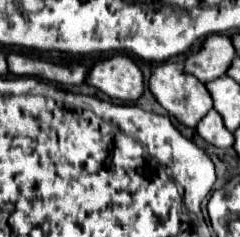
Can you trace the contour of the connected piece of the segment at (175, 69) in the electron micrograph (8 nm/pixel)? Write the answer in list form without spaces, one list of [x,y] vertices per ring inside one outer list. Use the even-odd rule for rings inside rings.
[[[163,62],[159,64],[153,74],[151,74],[151,80],[149,80],[149,88],[153,92],[153,96],[157,98],[157,102],[169,112],[173,114],[179,122],[183,122],[185,126],[189,128],[195,128],[197,122],[213,108],[213,98],[209,96],[209,90],[205,88],[205,84],[201,84],[195,76],[189,76],[185,70],[183,70],[183,64],[179,62]]]

